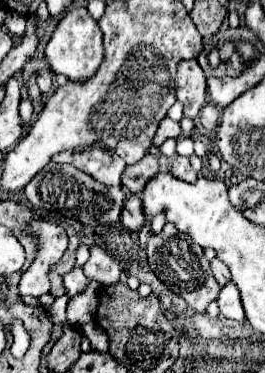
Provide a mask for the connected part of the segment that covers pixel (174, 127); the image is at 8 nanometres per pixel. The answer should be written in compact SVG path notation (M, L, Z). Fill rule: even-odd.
M165 117L165 119L159 123L159 129L157 129L155 139L153 139L153 147L157 149L165 139L169 139L169 137L175 137L175 139L177 139L179 135L181 135L179 123L173 121L173 119L169 119L169 117Z

